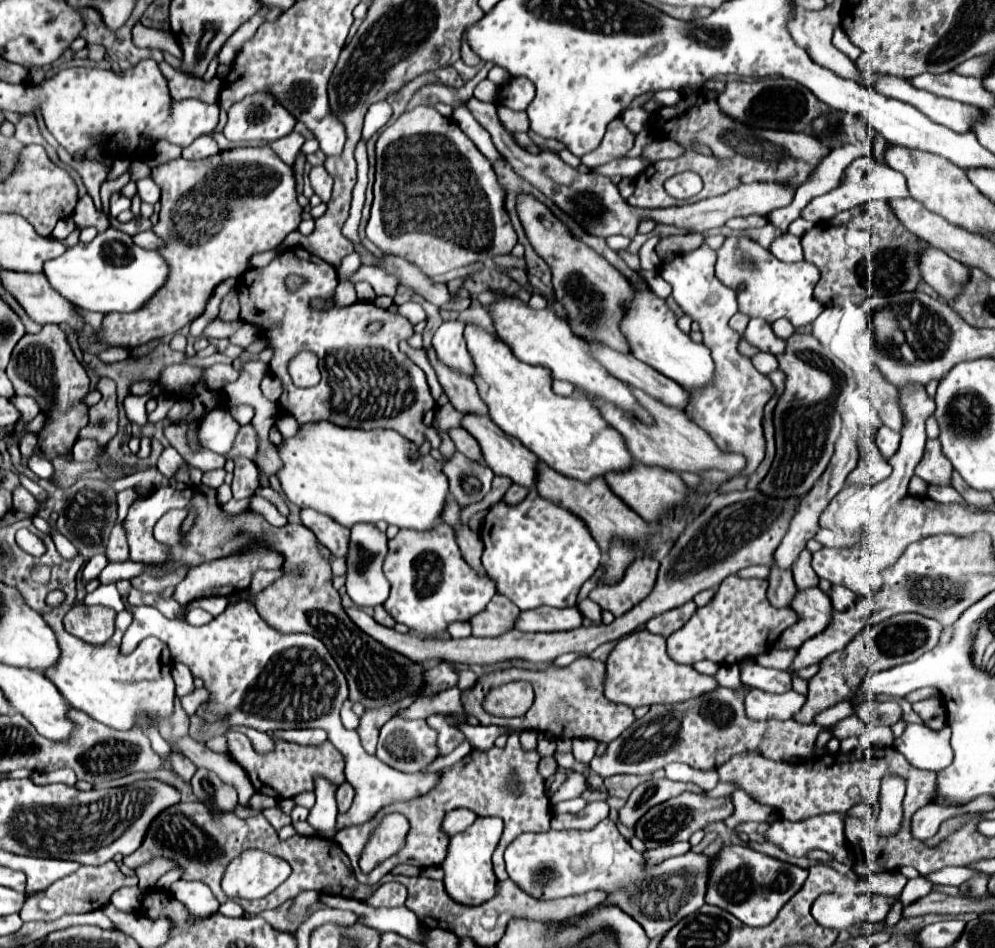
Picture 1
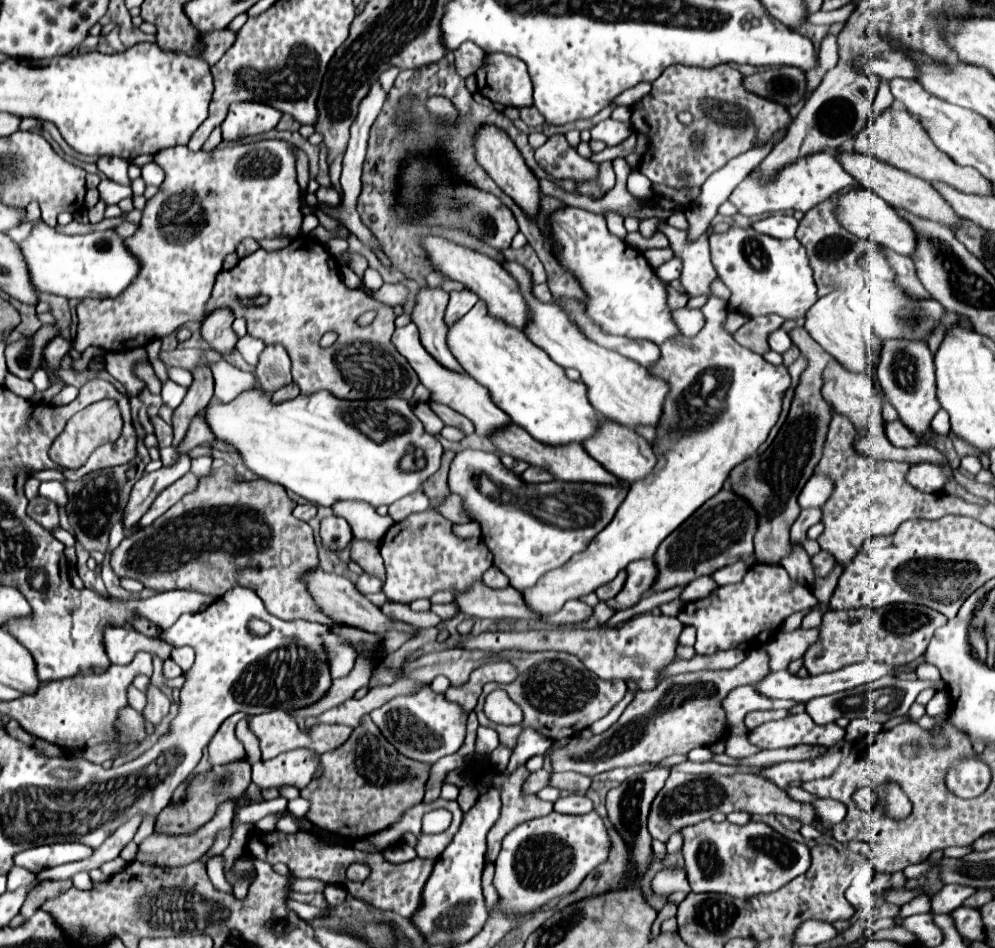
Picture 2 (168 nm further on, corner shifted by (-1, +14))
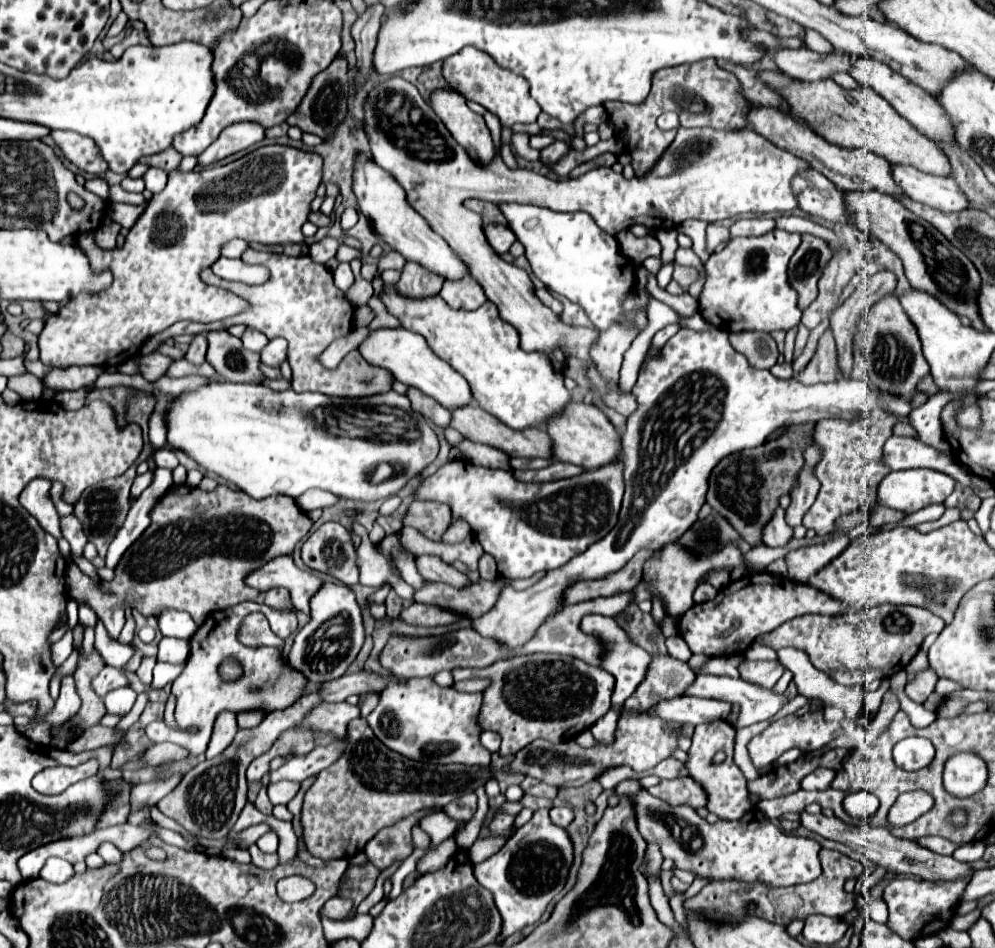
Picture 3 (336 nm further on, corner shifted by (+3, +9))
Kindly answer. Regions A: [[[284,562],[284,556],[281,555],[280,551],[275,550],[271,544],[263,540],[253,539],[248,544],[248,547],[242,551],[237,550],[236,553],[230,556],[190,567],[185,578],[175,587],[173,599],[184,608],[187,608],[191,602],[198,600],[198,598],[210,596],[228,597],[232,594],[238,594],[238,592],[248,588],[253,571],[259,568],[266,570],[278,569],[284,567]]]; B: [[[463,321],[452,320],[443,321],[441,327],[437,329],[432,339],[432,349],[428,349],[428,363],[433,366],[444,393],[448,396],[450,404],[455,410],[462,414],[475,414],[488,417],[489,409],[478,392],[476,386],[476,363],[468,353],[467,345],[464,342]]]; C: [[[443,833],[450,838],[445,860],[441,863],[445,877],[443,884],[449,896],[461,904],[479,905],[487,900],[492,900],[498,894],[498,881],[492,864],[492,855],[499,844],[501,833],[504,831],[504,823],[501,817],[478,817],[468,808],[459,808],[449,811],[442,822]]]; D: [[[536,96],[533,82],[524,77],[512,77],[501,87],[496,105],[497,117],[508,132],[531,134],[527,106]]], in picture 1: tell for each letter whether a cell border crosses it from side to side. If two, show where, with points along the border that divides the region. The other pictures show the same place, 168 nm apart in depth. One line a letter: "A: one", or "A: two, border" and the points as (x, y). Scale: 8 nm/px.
A: one
B: two, border (433, 348), (436, 357), (449, 368), (474, 379)
C: two, border (477, 816), (471, 825), (453, 835), (450, 839)
D: two, border (498, 103), (510, 109), (525, 111)

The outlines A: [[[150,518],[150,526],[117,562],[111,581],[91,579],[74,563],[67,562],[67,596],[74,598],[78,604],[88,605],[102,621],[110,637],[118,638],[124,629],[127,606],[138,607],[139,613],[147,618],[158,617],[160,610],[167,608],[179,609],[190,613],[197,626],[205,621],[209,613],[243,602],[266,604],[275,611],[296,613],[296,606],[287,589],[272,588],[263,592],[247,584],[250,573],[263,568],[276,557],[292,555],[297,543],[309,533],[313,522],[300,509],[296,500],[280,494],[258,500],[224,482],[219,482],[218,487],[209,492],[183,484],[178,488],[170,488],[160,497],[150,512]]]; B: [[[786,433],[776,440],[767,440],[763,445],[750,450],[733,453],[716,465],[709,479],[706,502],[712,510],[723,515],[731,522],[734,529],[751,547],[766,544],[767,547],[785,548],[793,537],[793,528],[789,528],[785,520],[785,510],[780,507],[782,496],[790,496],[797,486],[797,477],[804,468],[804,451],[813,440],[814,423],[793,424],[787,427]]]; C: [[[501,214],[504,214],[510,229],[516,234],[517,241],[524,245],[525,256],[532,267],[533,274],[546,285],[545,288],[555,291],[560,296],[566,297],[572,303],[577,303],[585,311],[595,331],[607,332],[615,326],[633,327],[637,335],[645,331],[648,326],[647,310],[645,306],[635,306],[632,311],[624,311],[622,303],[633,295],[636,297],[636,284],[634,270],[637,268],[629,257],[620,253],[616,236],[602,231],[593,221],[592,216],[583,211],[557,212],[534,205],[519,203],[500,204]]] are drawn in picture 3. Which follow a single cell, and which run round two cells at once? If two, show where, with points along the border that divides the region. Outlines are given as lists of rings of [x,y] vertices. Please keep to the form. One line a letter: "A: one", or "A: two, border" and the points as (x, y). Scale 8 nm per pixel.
A: one
B: two, border (779, 506), (763, 530), (763, 543)
C: one

